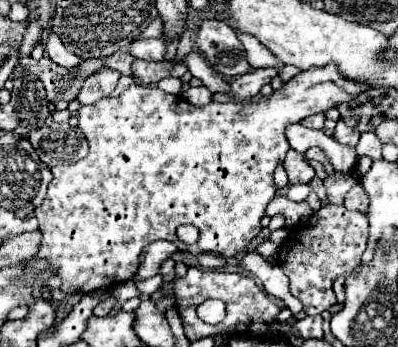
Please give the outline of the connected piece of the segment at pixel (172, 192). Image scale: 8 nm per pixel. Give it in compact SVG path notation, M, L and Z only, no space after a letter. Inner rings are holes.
M321 67L321 69L307 69L307 71L301 71L299 75L295 75L289 83L283 85L281 91L275 91L271 97L263 97L261 103L207 103L203 107L195 107L191 103L187 103L183 97L179 95L169 95L165 91L161 91L159 87L141 87L137 83L133 83L127 91L123 91L119 97L107 97L107 99L99 99L97 103L93 105L85 105L79 109L79 115L77 115L77 123L79 123L79 129L81 129L89 141L89 155L83 159L83 161L77 161L73 165L59 165L59 167L53 167L51 173L53 173L53 179L49 183L49 191L45 195L45 201L39 209L35 209L35 215L39 219L39 225L43 225L43 243L41 243L41 249L35 257L37 259L47 259L49 261L49 269L57 269L63 285L61 285L61 291L65 293L79 293L81 287L87 287L87 293L95 291L95 289L103 289L103 287L115 287L119 285L121 281L127 281L135 275L137 271L137 265L139 265L139 255L143 251L145 245L157 241L157 239L167 239L171 243L177 245L179 251L187 251L187 253L193 253L193 255L199 255L199 253L217 253L225 259L231 259L235 257L239 251L245 251L249 241L255 239L261 231L261 225L259 221L263 219L265 215L265 207L269 205L269 201L273 199L275 191L277 191L277 185L273 181L273 171L279 163L283 163L287 151L289 151L289 143L285 139L285 127L287 123L299 123L301 119L305 117L311 117L315 113L325 113L327 109L331 107L337 107L341 103L349 103L353 101L359 93L371 89L367 83L361 83L361 81L353 81L349 77L343 77L339 75L339 69L337 67ZM183 223L191 223L199 229L199 241L195 245L185 245L177 239L175 235L175 229Z

